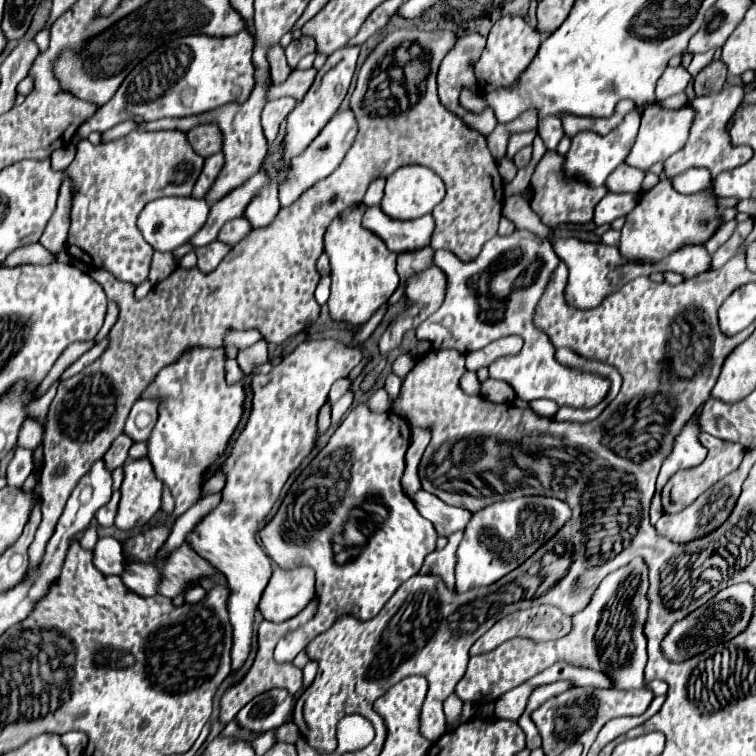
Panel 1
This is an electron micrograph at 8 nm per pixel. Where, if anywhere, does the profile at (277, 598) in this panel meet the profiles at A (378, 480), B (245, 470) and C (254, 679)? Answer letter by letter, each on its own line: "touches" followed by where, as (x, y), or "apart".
A: touches (300, 566)
B: touches (266, 586)
C: touches (292, 616)

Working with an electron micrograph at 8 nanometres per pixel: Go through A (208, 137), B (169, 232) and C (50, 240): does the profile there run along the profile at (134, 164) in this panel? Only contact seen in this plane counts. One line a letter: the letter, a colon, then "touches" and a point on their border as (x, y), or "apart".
A: touches (193, 147)
B: touches (144, 206)
C: touches (71, 207)

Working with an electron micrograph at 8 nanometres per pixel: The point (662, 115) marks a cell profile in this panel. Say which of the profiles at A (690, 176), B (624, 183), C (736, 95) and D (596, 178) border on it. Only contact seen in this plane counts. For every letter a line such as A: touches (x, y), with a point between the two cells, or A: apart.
A: apart
B: touches (635, 166)
C: touches (689, 132)
D: touches (636, 136)

